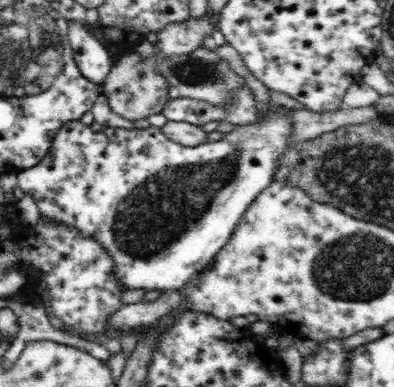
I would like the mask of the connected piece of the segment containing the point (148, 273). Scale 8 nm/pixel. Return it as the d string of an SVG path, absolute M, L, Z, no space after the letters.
M271 107L265 111L265 117L258 117L255 123L249 125L235 125L233 131L226 133L221 140L203 144L195 147L185 147L180 143L167 138L160 128L149 126L148 128L125 129L121 127L104 127L101 131L91 130L82 120L73 120L64 123L64 126L56 133L49 153L40 160L35 167L20 170L16 173L19 188L26 195L30 195L38 205L40 219L43 221L54 221L64 223L69 227L78 229L85 237L95 239L97 243L110 255L114 261L114 275L124 289L143 289L143 291L173 292L184 287L190 278L195 277L205 269L209 260L212 260L219 250L229 241L237 224L241 221L243 214L247 211L251 202L260 194L260 191L269 187L274 179L274 173L278 166L281 154L291 145L292 121L290 111L283 107Z

